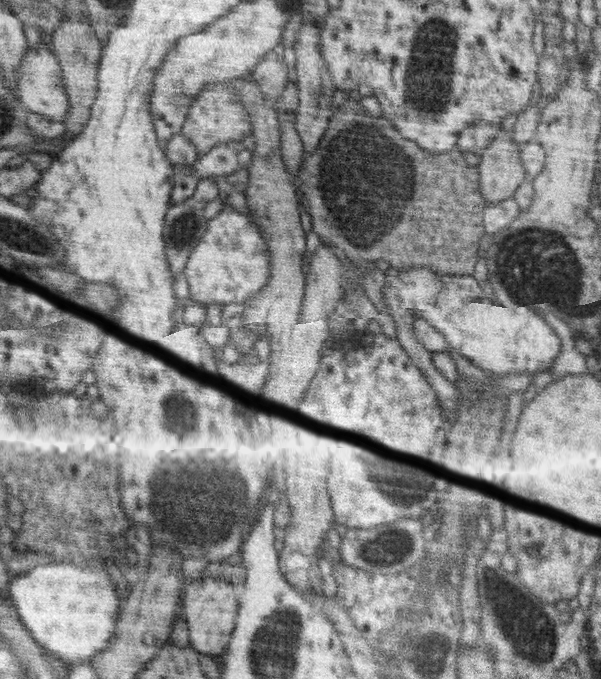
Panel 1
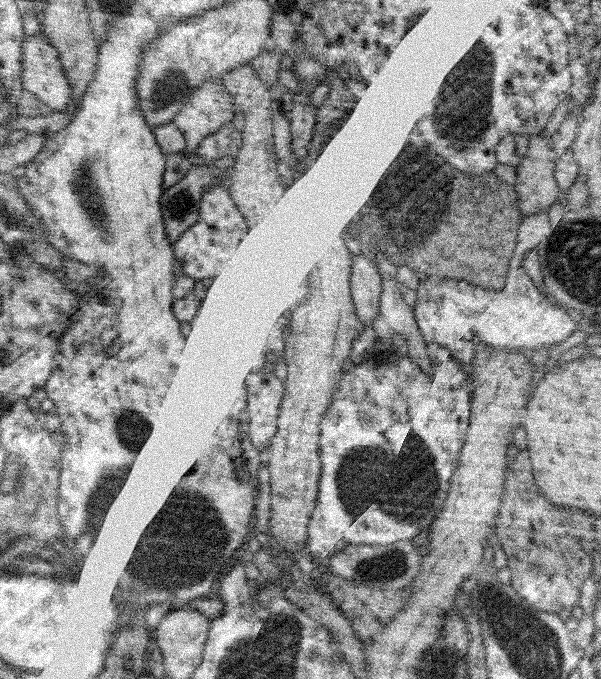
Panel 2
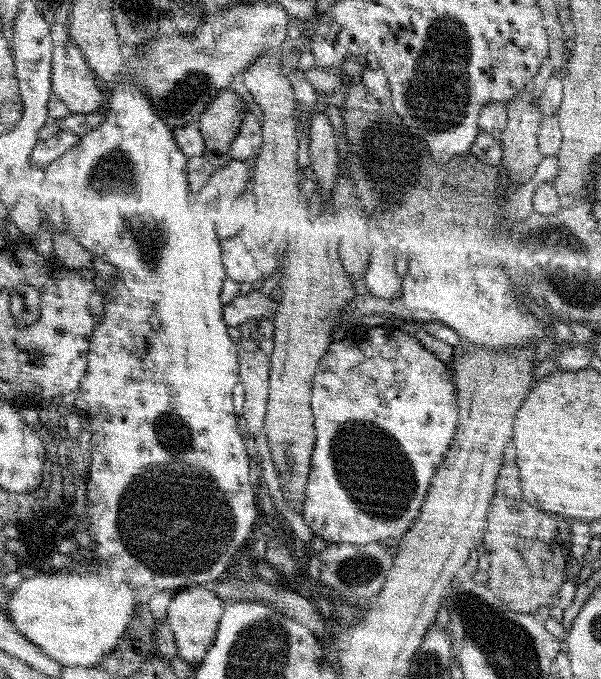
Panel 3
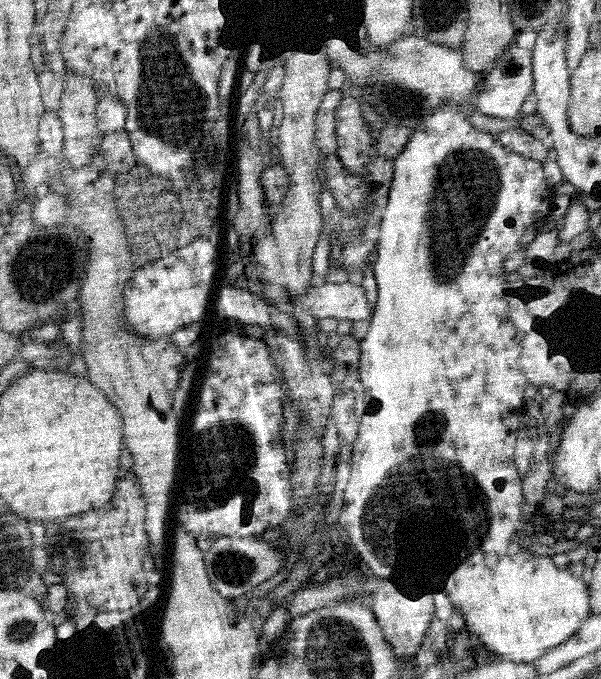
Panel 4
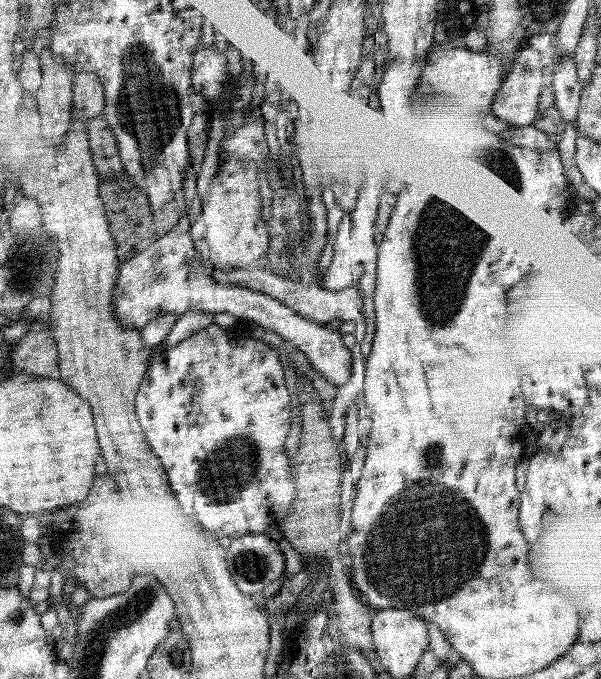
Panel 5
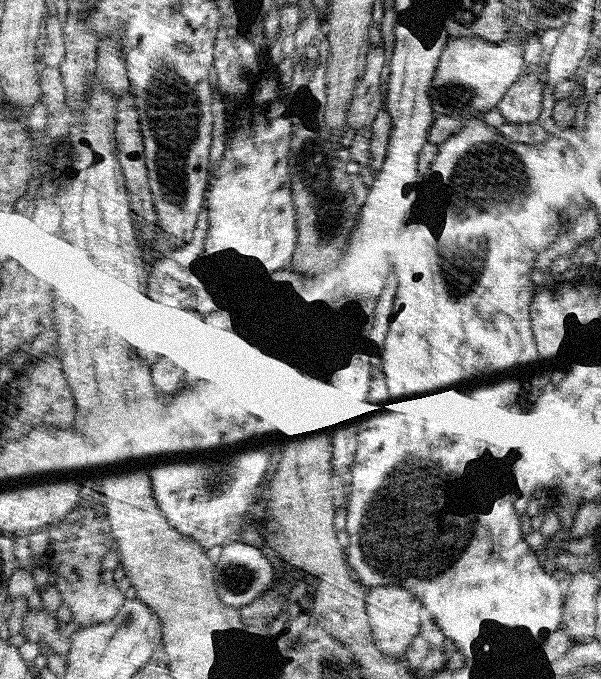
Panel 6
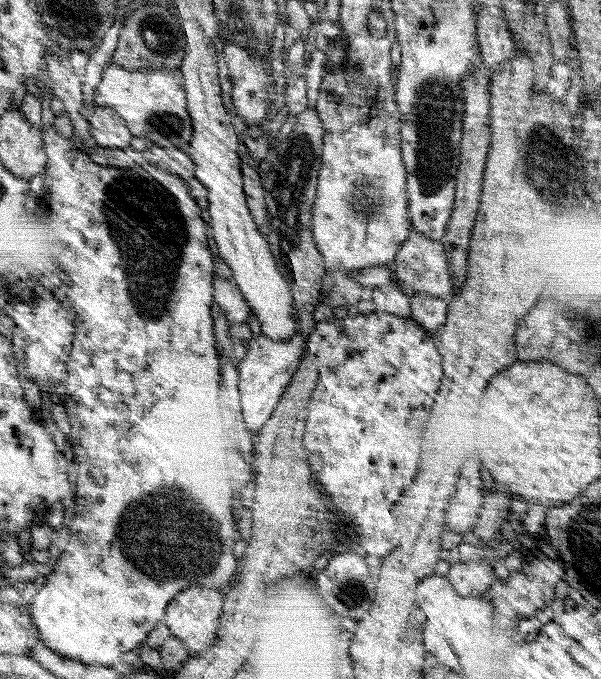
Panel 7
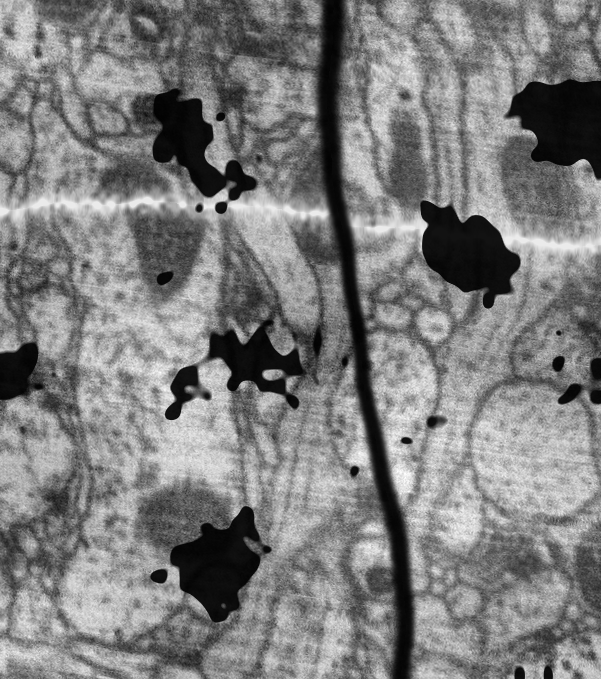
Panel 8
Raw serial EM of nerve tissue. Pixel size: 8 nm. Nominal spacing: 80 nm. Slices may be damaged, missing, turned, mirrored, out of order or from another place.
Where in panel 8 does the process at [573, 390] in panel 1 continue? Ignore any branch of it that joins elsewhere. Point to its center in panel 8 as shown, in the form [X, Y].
[533, 449]

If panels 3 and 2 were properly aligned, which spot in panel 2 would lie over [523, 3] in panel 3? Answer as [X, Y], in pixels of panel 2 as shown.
[543, 30]

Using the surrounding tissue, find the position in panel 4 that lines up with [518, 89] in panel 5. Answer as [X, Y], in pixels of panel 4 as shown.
[502, 88]

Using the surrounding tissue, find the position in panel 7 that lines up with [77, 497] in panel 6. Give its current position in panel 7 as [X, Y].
[491, 470]

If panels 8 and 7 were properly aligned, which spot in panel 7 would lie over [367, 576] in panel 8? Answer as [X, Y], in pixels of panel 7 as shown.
[340, 593]

